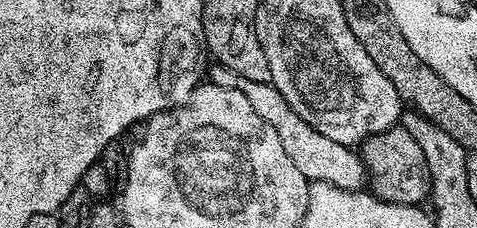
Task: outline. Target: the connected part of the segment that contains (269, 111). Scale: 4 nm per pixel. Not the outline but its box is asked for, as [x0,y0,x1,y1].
[208,64,368,191]

